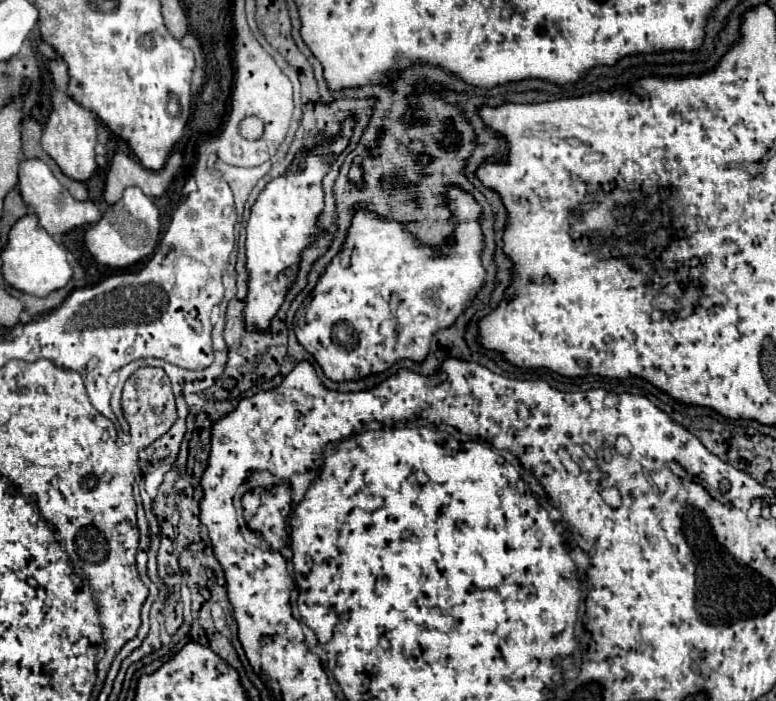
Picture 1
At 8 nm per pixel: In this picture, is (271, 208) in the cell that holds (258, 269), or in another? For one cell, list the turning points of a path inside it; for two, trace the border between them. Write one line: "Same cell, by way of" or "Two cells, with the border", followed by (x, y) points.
Same cell, by way of (267, 231)

